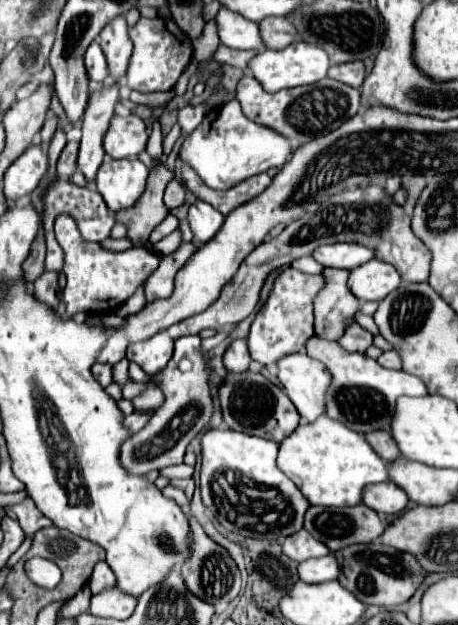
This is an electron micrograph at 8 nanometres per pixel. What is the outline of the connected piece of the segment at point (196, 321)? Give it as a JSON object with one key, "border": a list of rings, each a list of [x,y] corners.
{"border":[[[369,185],[365,189],[347,189],[329,199],[327,205],[321,205],[313,213],[305,213],[301,219],[293,221],[289,227],[285,227],[277,237],[263,241],[259,247],[255,247],[245,261],[241,263],[239,271],[221,289],[221,295],[217,301],[213,301],[203,313],[191,315],[163,331],[157,331],[153,337],[131,343],[127,347],[127,359],[135,361],[145,373],[157,375],[159,371],[165,369],[167,361],[173,355],[173,343],[175,339],[183,335],[199,335],[203,329],[219,329],[229,323],[239,323],[245,317],[253,313],[253,309],[259,303],[259,293],[269,277],[271,271],[279,267],[289,267],[293,259],[299,259],[303,255],[309,255],[315,251],[319,245],[331,245],[331,243],[363,243],[365,247],[371,247],[375,251],[375,257],[391,263],[397,267],[401,279],[405,283],[419,283],[429,279],[429,265],[431,265],[431,251],[427,245],[419,241],[417,235],[411,231],[411,219],[403,213],[399,205],[393,203],[391,197],[385,195],[383,187],[379,185]]]}

